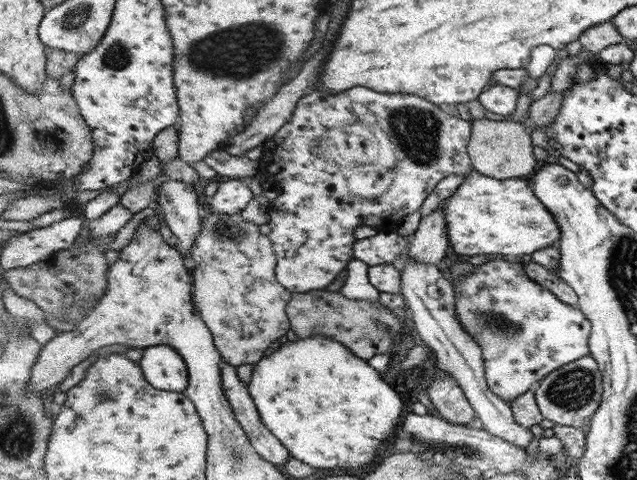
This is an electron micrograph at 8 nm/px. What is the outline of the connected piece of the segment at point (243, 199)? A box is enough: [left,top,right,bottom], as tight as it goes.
[209,178,253,214]

